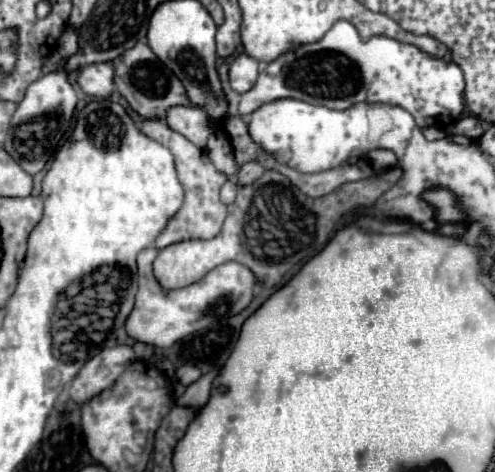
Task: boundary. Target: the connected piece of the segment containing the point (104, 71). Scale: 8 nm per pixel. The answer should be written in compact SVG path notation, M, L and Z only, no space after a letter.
M97 63L83 67L79 71L79 85L87 95L107 99L115 91L113 73L115 73L113 63Z

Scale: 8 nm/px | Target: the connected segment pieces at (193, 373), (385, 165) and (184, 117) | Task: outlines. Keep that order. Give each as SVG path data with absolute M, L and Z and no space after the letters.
M181 365L181 367L177 369L177 381L179 381L181 385L191 385L191 383L195 383L199 377L201 377L201 371L199 371L195 365Z
M375 149L367 157L369 157L369 161L371 161L371 165L373 165L375 171L383 171L383 169L389 169L389 167L397 165L395 153L387 151L387 149Z
M189 105L169 107L167 115L165 115L165 123L173 131L185 135L197 147L203 149L207 145L207 137L209 137L207 119L205 119L205 115L197 107L189 107Z

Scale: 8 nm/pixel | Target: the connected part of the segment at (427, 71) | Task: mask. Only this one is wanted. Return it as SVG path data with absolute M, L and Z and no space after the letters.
M341 19L317 43L299 45L295 53L287 51L279 59L271 61L259 73L255 87L241 95L239 113L241 115L253 113L261 105L275 101L275 99L283 99L283 97L301 99L313 105L325 105L329 109L347 109L355 103L389 103L389 105L397 105L409 111L421 129L427 129L429 125L437 129L445 129L447 125L463 117L463 91L465 91L465 77L463 77L461 67L455 61L427 55L423 49L411 43L403 43L385 35L373 35L367 41L363 41L357 27Z

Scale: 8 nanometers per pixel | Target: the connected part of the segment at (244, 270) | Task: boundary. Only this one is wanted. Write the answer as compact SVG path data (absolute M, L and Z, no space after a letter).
M153 247L141 251L137 257L139 291L137 291L135 307L125 323L127 333L135 341L141 341L141 343L147 343L147 345L153 345L159 349L167 349L173 343L177 343L179 339L183 339L199 329L211 327L213 323L217 323L221 319L241 313L253 301L253 287L257 283L255 273L237 261L229 261L229 263L215 267L199 283L193 283L183 289L175 289L175 291L163 291L157 285L153 271L151 271L151 251L153 251Z

